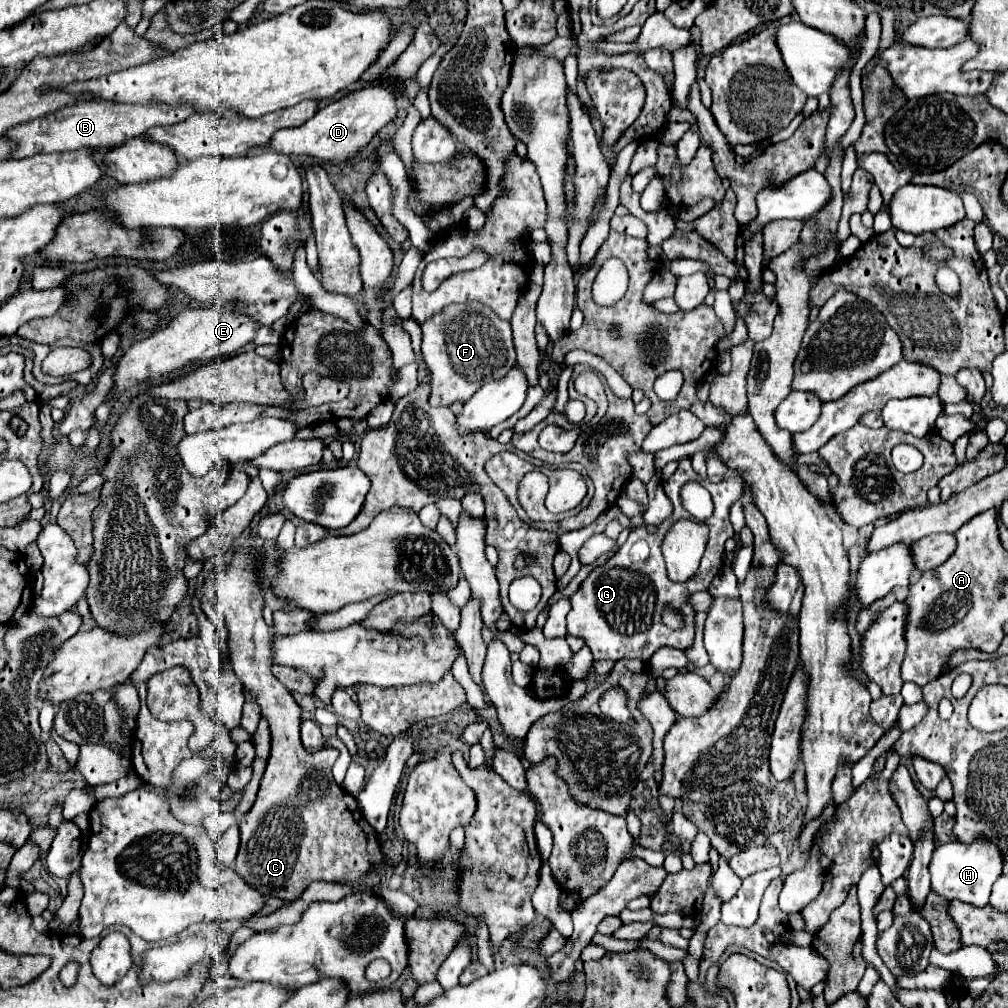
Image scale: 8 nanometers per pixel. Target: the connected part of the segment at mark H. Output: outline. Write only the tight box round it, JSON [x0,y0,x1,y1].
[930,836,1004,906]

